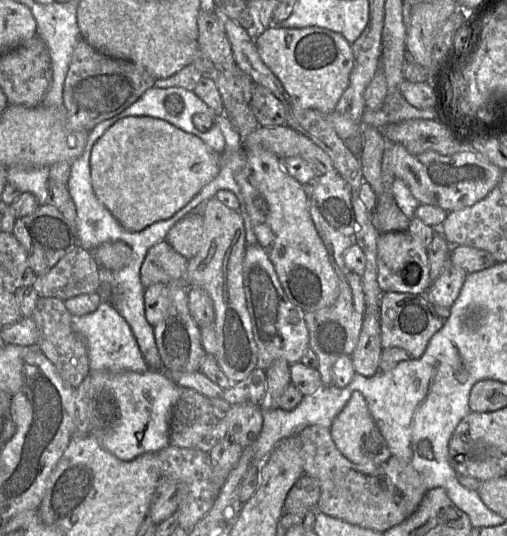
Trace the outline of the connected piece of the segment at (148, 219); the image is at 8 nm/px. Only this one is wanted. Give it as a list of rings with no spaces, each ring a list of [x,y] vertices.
[[[129,116],[110,127],[92,149],[91,182],[97,198],[119,223],[139,232],[188,204],[221,170],[222,154],[167,121]]]

